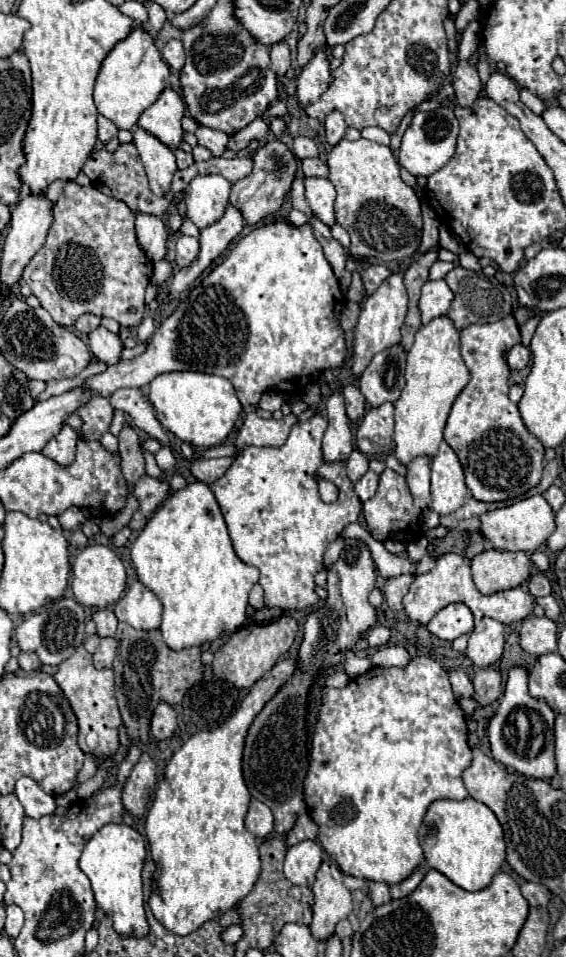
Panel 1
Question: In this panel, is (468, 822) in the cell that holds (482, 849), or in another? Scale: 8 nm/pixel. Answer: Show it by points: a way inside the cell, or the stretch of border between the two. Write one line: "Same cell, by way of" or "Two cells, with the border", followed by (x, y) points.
Same cell, by way of (484, 833)

